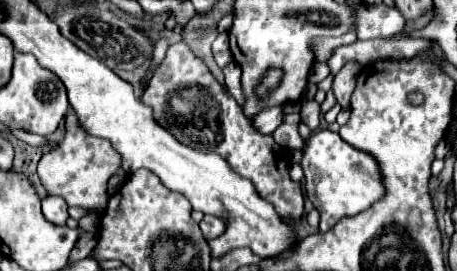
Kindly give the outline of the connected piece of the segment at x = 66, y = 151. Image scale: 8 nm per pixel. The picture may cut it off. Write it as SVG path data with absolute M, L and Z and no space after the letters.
M69 112L65 118L65 140L59 144L57 150L49 150L39 160L37 174L41 178L41 184L45 186L49 196L61 196L69 206L79 206L85 210L106 208L109 202L107 180L121 166L121 156L111 148L111 142L87 134L79 126L75 112Z

